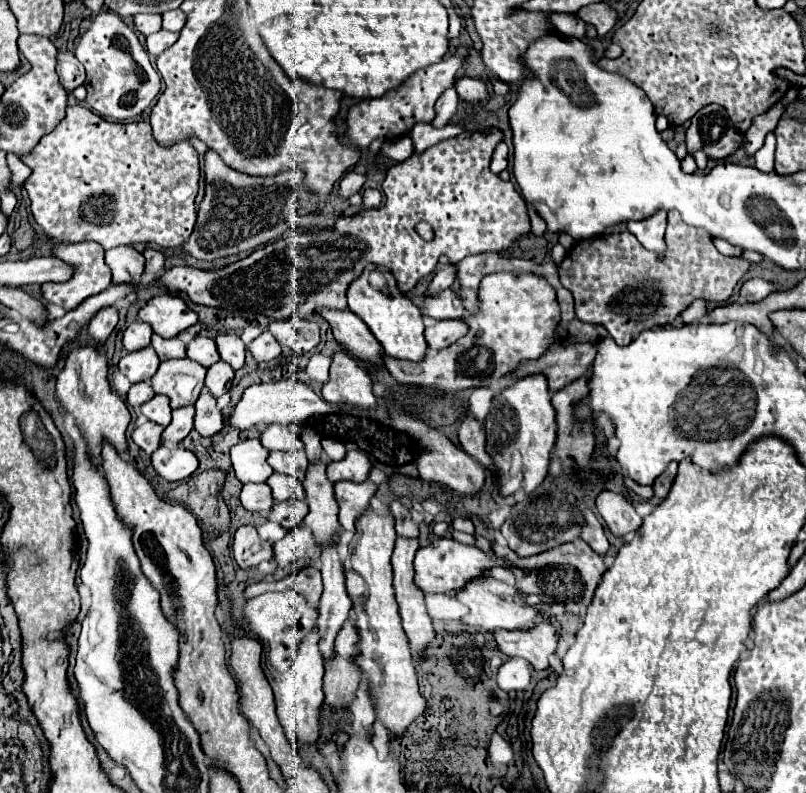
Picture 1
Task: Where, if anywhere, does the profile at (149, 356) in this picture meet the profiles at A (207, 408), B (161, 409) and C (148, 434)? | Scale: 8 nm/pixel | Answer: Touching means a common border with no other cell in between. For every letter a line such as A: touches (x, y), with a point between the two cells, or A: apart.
A: apart
B: apart
C: apart

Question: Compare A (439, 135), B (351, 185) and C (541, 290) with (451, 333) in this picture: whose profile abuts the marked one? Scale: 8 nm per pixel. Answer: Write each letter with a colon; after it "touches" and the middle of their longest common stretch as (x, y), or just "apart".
A: apart
B: apart
C: touches (459, 337)

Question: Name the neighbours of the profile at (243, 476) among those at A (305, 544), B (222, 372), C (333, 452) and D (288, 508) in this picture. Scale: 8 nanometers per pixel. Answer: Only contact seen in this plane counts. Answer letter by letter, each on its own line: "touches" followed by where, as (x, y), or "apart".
A: apart
B: apart
C: apart
D: apart

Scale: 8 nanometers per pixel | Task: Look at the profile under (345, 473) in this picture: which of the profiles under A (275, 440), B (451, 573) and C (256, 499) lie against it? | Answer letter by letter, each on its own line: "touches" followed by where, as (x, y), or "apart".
A: apart
B: apart
C: apart

